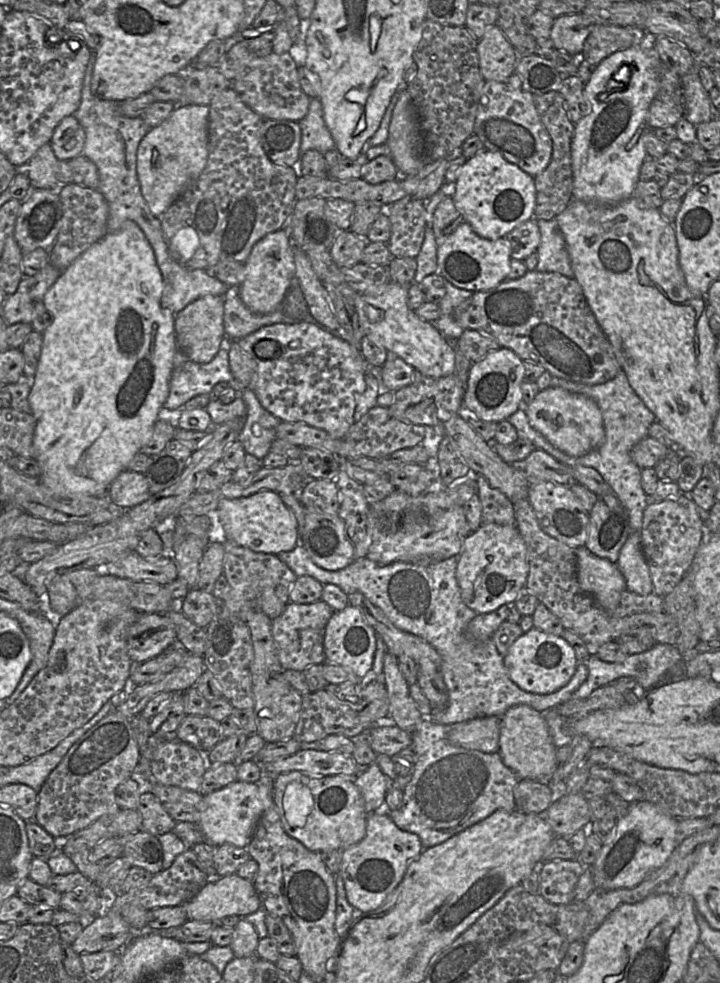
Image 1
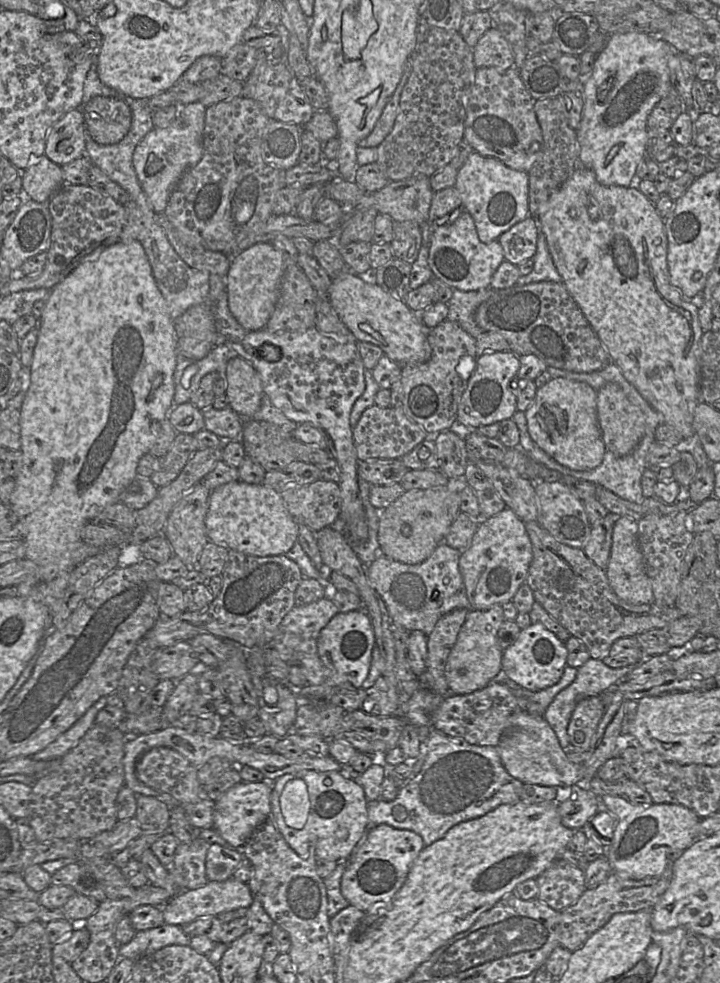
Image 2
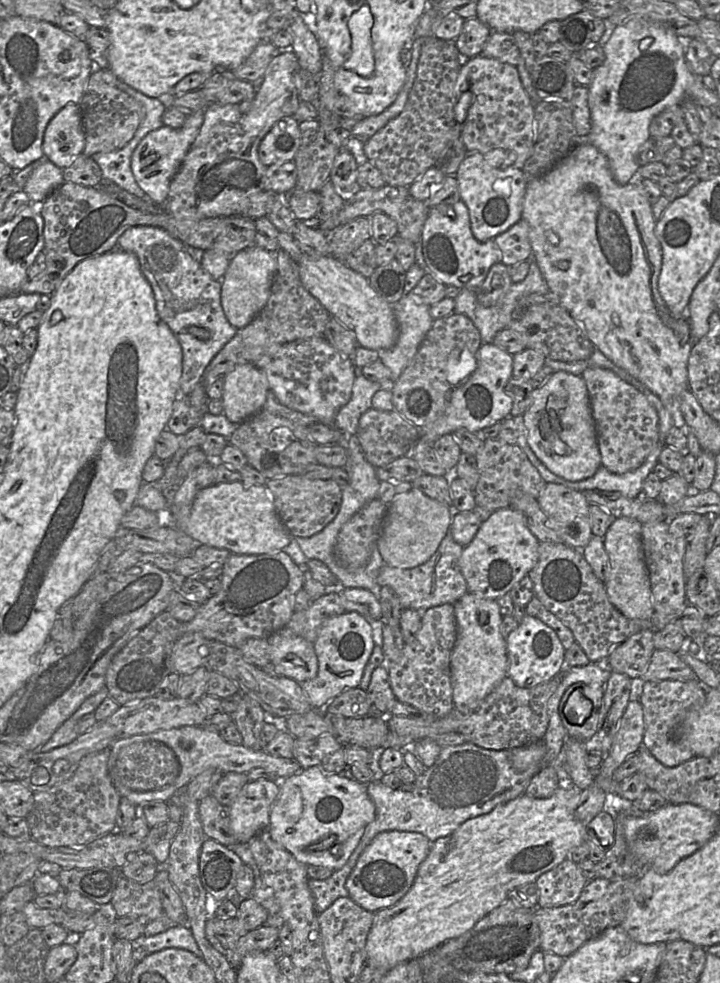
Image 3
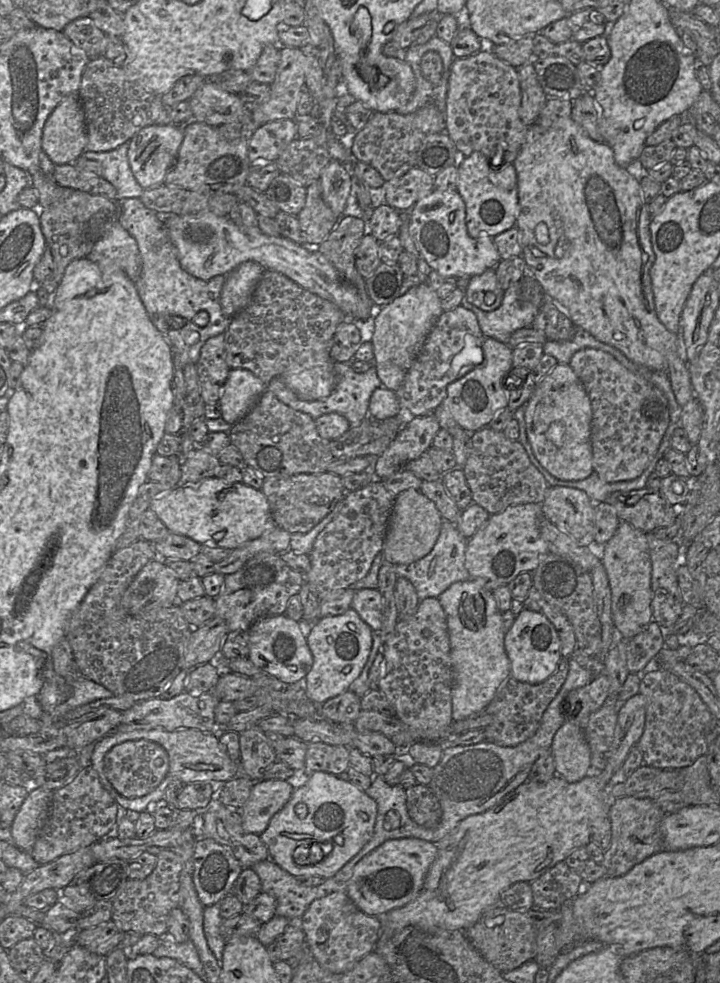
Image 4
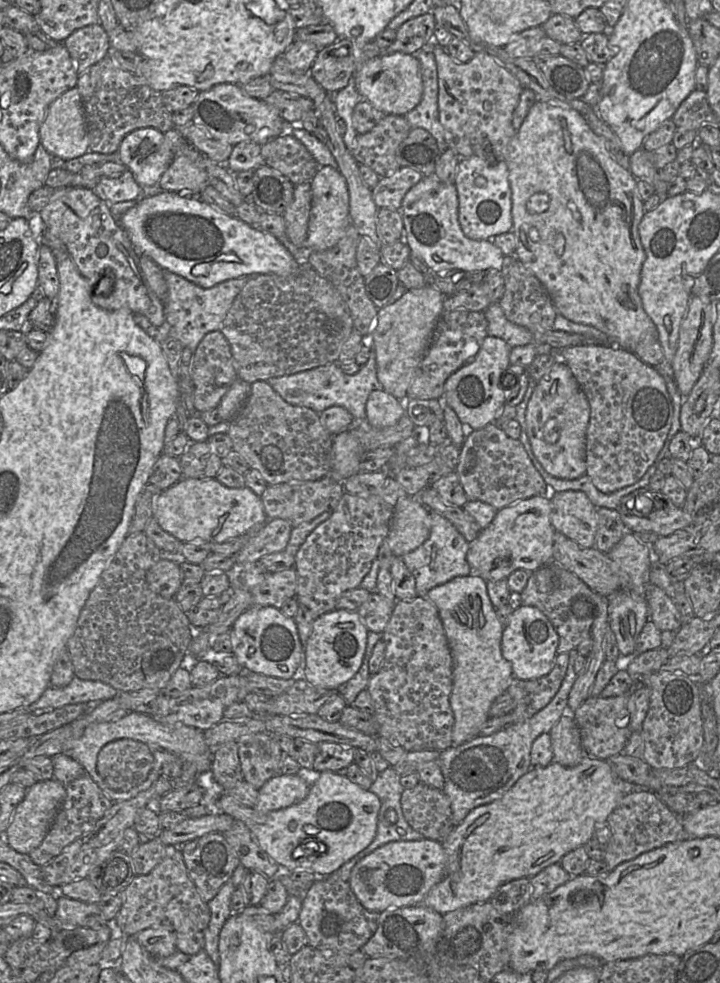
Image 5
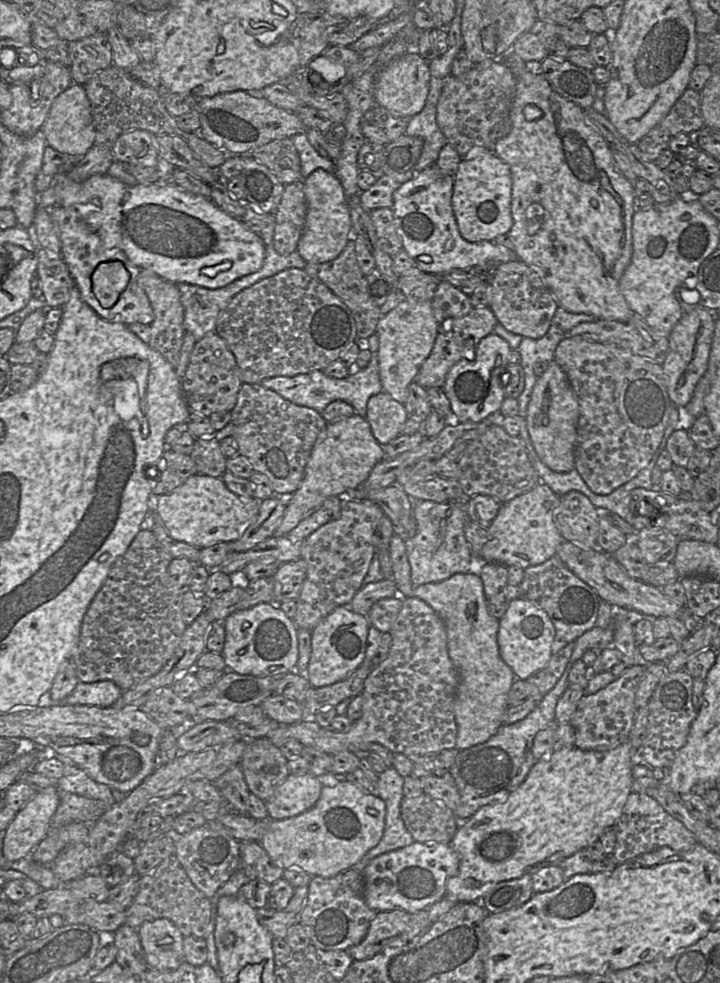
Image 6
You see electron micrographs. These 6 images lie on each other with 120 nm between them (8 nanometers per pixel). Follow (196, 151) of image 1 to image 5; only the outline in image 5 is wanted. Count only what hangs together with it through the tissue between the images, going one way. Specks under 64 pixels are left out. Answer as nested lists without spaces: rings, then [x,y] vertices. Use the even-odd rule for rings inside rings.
[[[152,127],[139,128],[127,134],[117,152],[121,163],[132,172],[136,182],[142,188],[159,186],[159,179],[174,159],[171,142],[165,138],[163,132]]]

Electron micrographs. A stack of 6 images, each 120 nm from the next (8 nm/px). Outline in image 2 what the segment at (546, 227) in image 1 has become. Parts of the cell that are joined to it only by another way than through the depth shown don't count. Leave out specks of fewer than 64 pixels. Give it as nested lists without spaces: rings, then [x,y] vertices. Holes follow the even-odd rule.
[[[541,230],[538,235],[537,249],[533,261],[533,270],[528,275],[521,275],[515,285],[526,285],[540,281],[563,282],[553,261],[546,236]]]

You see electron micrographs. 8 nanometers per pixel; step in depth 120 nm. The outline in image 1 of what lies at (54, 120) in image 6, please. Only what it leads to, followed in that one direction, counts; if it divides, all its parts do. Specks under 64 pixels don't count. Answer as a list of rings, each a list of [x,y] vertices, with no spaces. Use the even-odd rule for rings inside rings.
[[[70,115],[61,120],[55,128],[50,145],[58,160],[70,160],[82,155],[86,134],[75,118]]]

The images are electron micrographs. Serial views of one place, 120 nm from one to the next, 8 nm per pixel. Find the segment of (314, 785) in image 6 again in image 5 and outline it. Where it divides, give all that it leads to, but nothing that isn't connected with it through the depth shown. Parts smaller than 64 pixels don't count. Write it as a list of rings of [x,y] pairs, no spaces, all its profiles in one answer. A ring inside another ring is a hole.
[[[276,775],[258,789],[254,809],[261,814],[287,808],[304,800],[310,786],[298,775]]]

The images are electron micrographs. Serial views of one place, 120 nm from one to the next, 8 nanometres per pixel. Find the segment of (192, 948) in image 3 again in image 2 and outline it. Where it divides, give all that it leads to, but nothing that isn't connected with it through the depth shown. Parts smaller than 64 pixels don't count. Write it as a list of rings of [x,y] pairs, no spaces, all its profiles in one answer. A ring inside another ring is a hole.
[[[164,924],[139,931],[129,943],[120,947],[120,958],[138,960],[167,946],[190,946],[191,937],[185,932],[184,927]]]

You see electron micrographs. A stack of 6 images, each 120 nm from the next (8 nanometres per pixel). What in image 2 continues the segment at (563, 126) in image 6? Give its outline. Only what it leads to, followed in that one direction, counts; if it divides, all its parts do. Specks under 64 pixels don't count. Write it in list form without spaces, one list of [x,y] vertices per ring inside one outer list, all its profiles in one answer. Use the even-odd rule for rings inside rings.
[[[579,166],[569,179],[555,191],[548,201],[541,207],[541,214],[537,218],[541,232],[546,236],[547,243],[555,266],[560,273],[563,283],[575,299],[590,325],[608,351],[612,362],[621,370],[623,376],[638,390],[642,397],[661,414],[663,423],[671,426],[680,433],[685,441],[695,440],[693,428],[694,410],[699,400],[699,358],[700,341],[703,330],[698,319],[699,308],[686,299],[682,293],[671,285],[667,265],[668,241],[664,220],[656,211],[655,205],[638,189],[619,185],[601,184],[593,170]]]

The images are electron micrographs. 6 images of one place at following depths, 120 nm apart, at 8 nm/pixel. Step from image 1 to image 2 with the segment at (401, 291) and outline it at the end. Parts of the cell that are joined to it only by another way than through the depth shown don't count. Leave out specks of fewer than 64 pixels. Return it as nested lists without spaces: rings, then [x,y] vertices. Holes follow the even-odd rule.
[[[373,270],[365,274],[344,271],[332,278],[327,298],[342,322],[357,341],[378,346],[399,365],[427,362],[431,357],[428,330],[420,318],[421,312],[411,310],[404,300],[385,292],[374,281]]]

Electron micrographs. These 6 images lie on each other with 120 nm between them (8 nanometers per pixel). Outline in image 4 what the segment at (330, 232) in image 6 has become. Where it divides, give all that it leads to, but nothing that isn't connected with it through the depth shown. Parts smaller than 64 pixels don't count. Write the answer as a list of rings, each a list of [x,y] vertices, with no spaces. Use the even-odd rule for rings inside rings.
[[[331,160],[323,169],[319,181],[322,187],[324,202],[340,219],[351,190],[351,177],[349,173],[342,163],[337,160]]]

